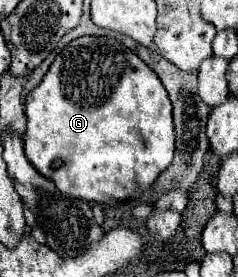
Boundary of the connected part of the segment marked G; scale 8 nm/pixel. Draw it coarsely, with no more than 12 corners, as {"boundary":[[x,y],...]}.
{"boundary":[[72,40],[26,96],[24,154],[72,198],[140,198],[172,104],[118,40]]}

